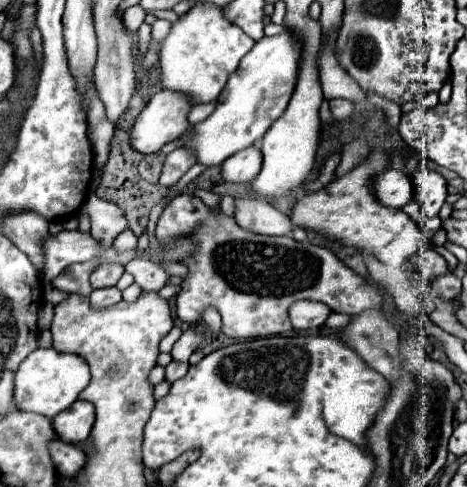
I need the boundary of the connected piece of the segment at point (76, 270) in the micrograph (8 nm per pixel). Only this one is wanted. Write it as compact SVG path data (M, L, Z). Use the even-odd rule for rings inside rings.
M96 261L92 263L76 263L72 267L68 267L68 271L60 273L54 281L52 287L58 291L66 291L66 293L78 293L78 295L90 295L92 287L88 281L88 275L96 269Z

